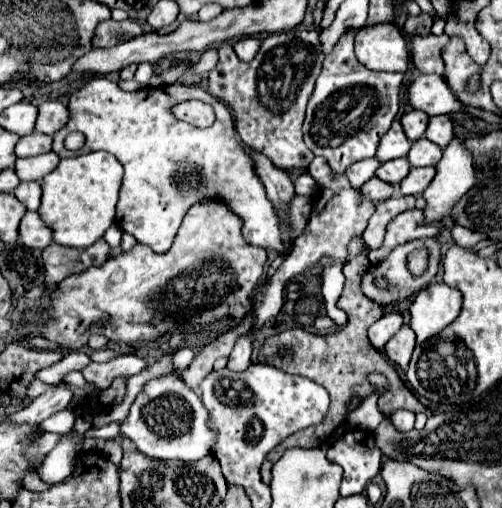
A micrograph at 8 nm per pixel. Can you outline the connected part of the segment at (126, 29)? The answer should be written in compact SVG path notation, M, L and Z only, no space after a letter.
M104 20L98 24L94 38L92 38L92 46L94 48L112 48L120 42L126 42L130 38L136 38L142 34L142 28L134 22L134 20Z

